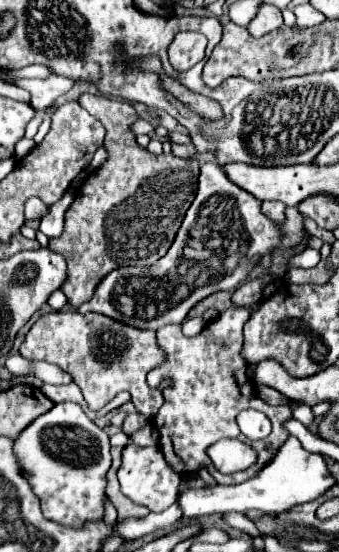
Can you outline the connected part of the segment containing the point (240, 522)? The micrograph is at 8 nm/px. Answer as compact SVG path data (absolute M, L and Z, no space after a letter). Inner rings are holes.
M226 513L224 517L226 517L226 521L228 521L230 527L240 529L240 531L246 531L246 533L250 533L250 535L258 535L256 525L254 525L246 515L242 515L242 513Z

